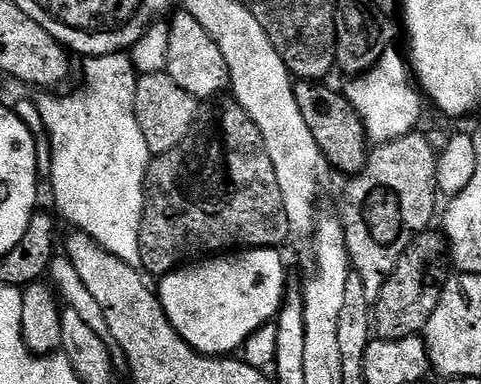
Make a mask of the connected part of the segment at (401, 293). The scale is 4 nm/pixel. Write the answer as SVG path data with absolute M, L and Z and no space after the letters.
M423 232L409 244L407 251L399 255L399 263L395 263L395 271L391 271L387 283L383 283L383 291L379 291L371 316L376 336L382 341L424 334L431 315L435 315L435 307L439 307L441 290L451 276L450 270L445 270L450 245L444 232L433 232Z

